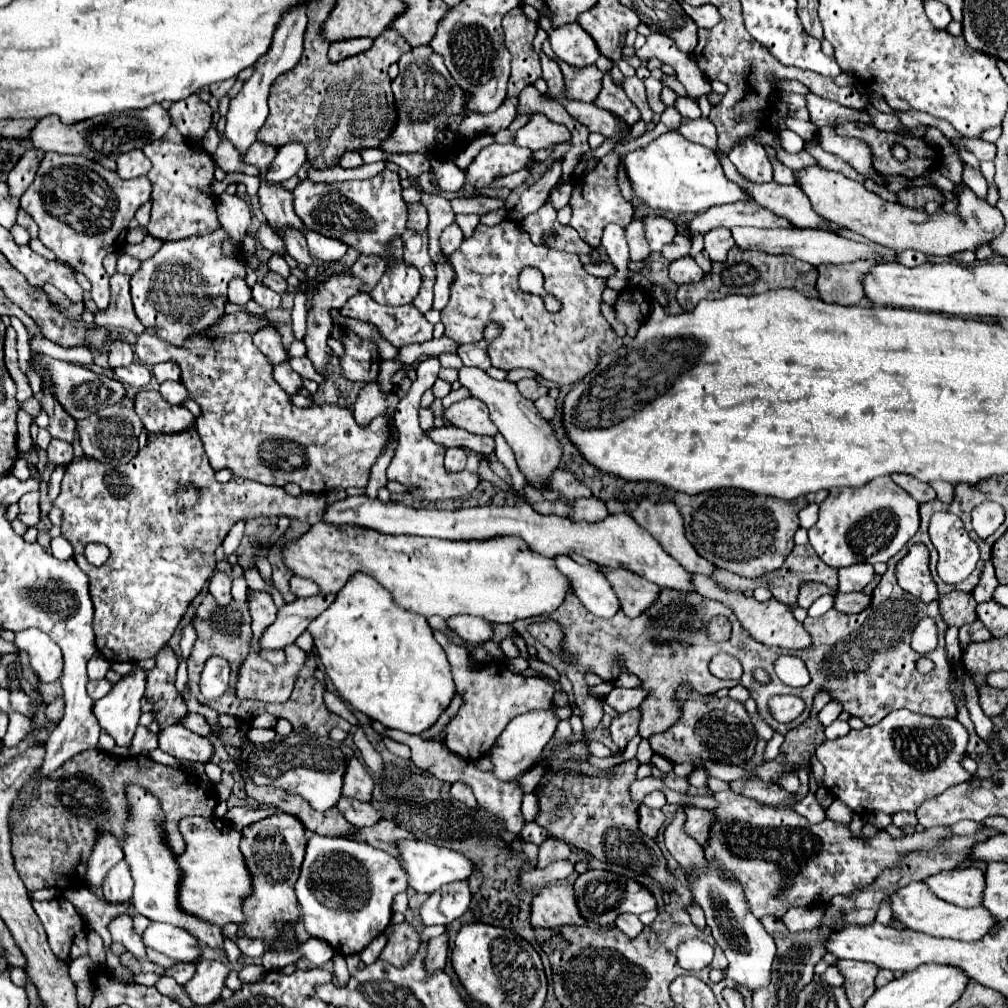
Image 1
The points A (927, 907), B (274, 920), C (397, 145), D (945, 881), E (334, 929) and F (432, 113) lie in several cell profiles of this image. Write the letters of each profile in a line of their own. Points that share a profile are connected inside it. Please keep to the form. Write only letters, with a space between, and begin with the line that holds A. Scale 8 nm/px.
A
B
C F
D
E

